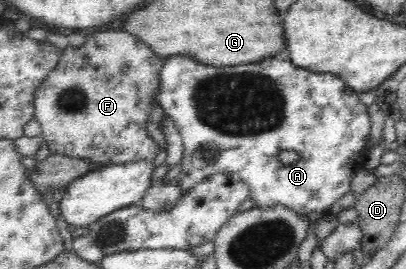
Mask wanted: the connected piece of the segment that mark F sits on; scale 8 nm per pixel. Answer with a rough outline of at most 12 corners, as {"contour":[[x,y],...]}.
{"contour":[[106,30],[36,88],[51,154],[155,160],[162,59]]}

